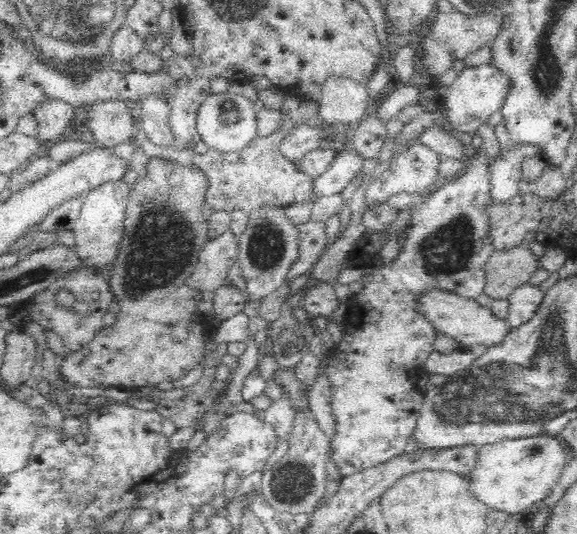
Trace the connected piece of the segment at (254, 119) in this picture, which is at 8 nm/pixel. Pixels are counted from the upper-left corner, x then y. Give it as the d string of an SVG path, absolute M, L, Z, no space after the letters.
M210 93L200 106L197 115L197 130L201 135L201 139L210 148L214 148L223 152L238 151L246 147L258 135L258 108L259 105L254 103L253 99L246 96L246 93L226 93L218 95Z

